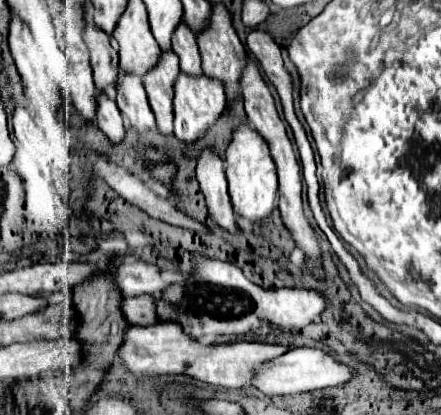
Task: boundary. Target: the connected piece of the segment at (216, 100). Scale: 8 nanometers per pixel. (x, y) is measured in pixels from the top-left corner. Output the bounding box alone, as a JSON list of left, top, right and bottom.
[173,71,225,141]

